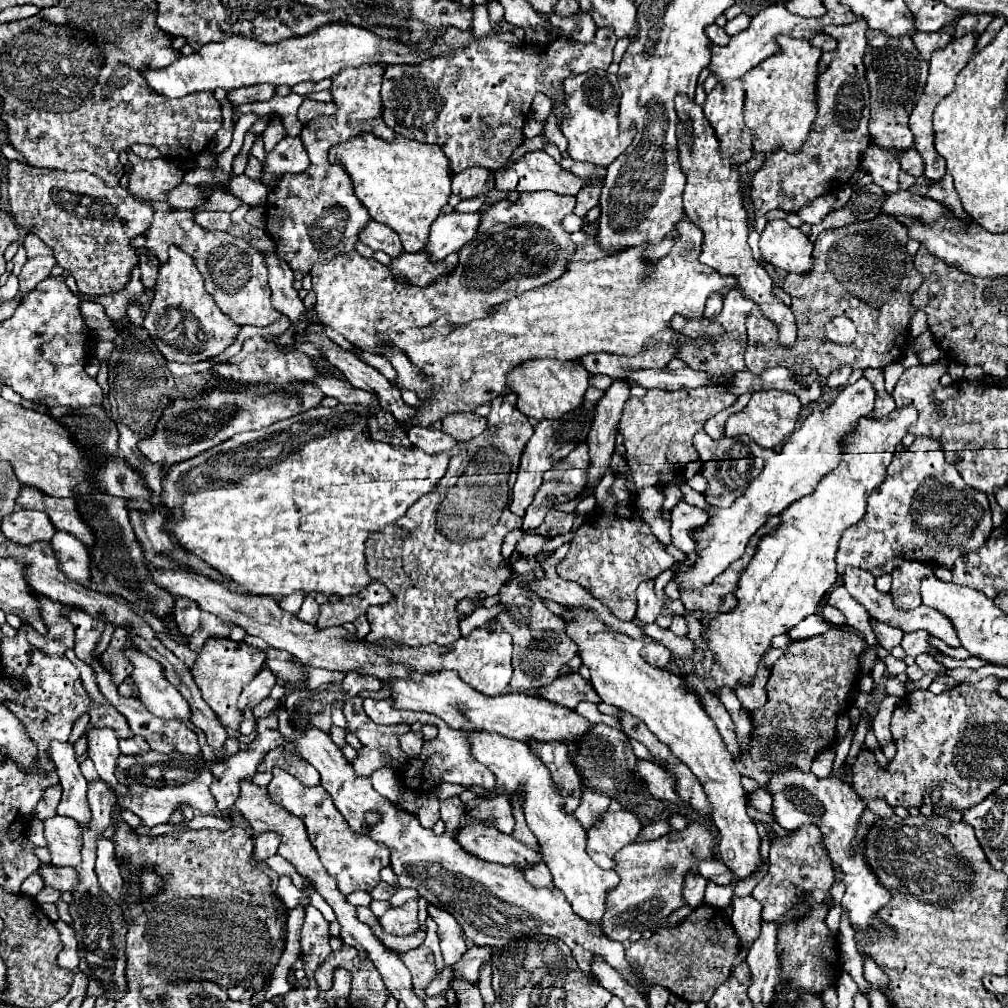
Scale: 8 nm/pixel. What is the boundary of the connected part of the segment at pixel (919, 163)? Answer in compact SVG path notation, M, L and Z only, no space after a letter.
M909 149L901 157L899 163L901 163L901 169L905 169L913 177L923 177L925 175L925 163L923 163L923 157L917 153L917 149Z

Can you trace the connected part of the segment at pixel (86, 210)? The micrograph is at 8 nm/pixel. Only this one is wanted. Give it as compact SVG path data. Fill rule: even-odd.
M9 161L9 211L27 231L39 235L51 249L57 263L67 269L81 293L107 295L125 289L131 271L139 265L131 241L145 233L153 221L153 205L139 201L121 185L109 187L101 177L87 171L63 173Z

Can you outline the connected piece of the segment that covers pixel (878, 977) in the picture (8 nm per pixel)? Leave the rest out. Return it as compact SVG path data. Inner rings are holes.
M861 955L863 957L863 977L871 987L879 987L881 993L885 993L885 989L889 989L889 981L887 981L887 973L883 973L883 969L879 969L875 965L875 961L871 959L871 955Z

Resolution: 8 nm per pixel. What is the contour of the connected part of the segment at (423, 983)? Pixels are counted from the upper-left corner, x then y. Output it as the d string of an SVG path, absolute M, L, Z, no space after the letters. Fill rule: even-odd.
M424 945L401 955L400 959L409 967L415 989L425 989L437 977L435 963L429 961L429 949Z

